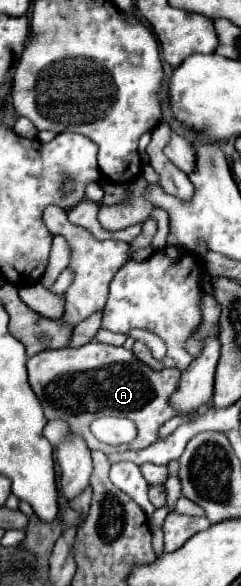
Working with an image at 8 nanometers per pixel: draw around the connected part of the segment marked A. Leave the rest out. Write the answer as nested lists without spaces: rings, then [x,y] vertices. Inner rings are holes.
[[[88,343],[78,349],[48,349],[28,359],[28,377],[32,391],[44,407],[46,419],[62,419],[74,433],[84,437],[90,449],[100,449],[106,455],[126,449],[144,449],[158,441],[158,427],[172,419],[176,411],[168,405],[168,397],[174,393],[180,381],[178,369],[154,371],[146,363],[138,361],[132,351],[124,347]],[[102,415],[126,417],[136,423],[138,435],[132,445],[106,445],[90,433],[90,423]]]

